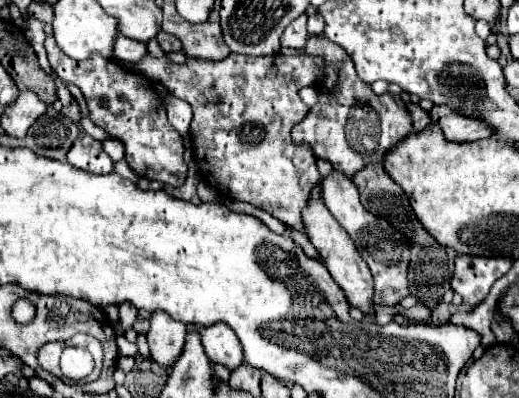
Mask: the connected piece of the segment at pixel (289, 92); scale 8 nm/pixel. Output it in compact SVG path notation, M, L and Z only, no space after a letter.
M230 53L222 63L194 63L194 59L186 59L186 65L168 63L166 59L154 59L146 55L134 69L146 75L152 81L160 81L174 97L184 99L192 105L194 117L190 123L194 157L196 165L202 173L202 179L216 187L222 195L252 203L258 209L268 211L272 217L282 221L290 231L306 233L302 211L306 203L310 203L312 189L320 183L320 173L316 169L316 157L310 151L308 143L294 143L290 131L296 123L300 123L308 115L308 105L302 103L298 91L306 85L316 85L322 81L324 73L322 57L252 57L252 55L234 55Z

